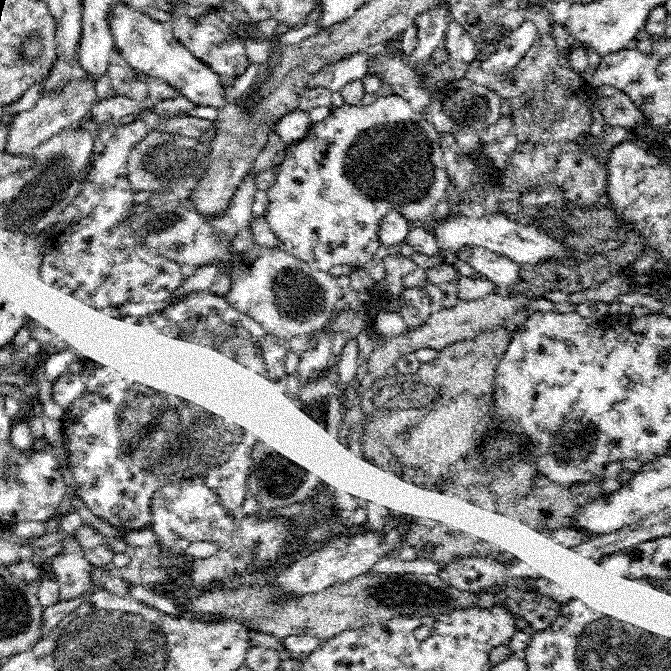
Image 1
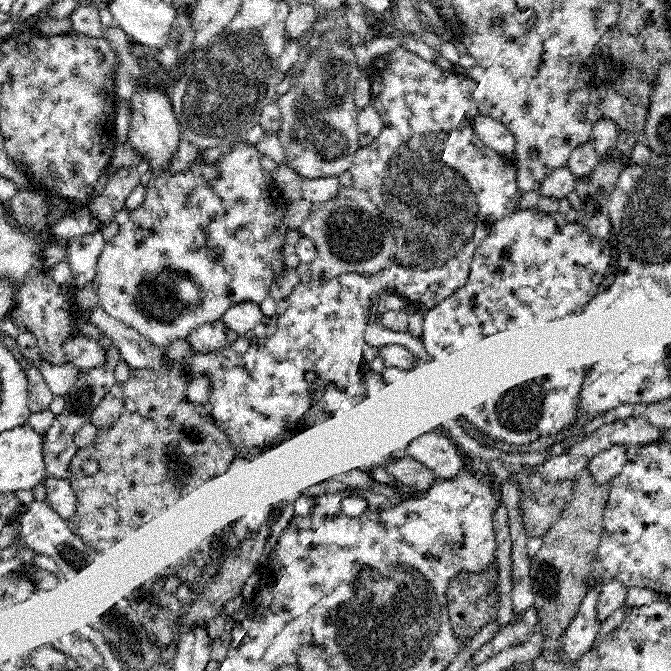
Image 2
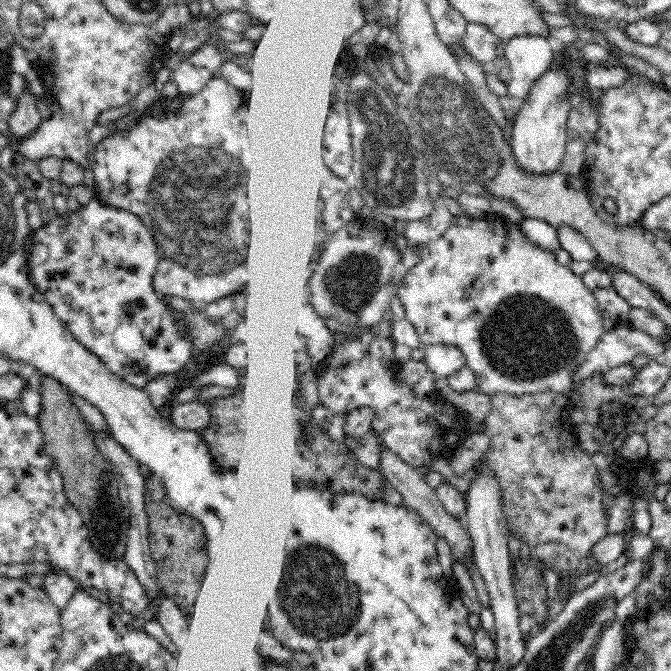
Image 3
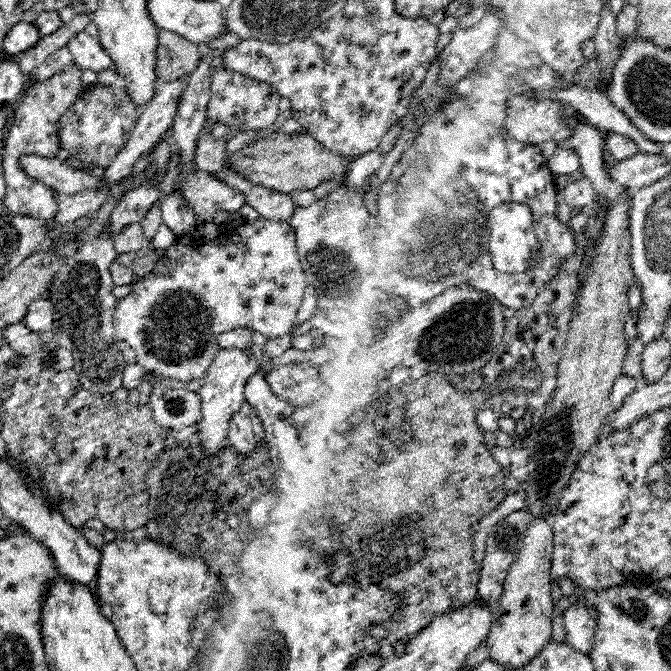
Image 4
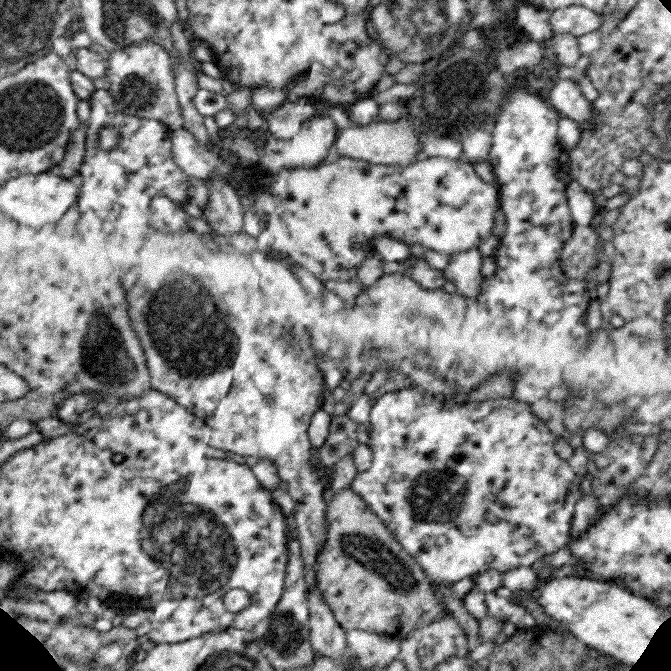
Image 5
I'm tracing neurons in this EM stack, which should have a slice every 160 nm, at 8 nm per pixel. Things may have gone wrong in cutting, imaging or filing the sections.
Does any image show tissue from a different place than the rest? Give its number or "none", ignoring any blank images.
none

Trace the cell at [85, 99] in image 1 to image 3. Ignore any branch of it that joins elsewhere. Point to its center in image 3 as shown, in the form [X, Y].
[506, 11]

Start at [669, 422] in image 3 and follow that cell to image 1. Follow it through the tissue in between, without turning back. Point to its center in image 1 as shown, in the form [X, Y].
[549, 101]

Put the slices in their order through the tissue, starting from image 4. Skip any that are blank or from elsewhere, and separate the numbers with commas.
4, 1, 3, 2, 5

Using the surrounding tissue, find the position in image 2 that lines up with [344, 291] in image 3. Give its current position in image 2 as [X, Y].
[351, 253]

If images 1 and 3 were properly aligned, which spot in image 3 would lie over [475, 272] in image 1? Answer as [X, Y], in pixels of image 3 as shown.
[434, 450]

